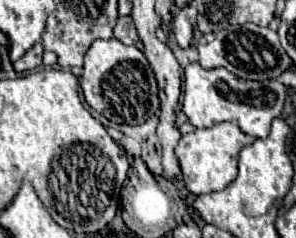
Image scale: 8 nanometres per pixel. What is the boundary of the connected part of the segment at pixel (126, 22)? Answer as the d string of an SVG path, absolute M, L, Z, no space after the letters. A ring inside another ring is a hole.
M119 17L119 19L117 19L115 39L119 39L119 41L125 43L125 45L137 45L139 35L137 35L137 29L135 29L131 17Z

